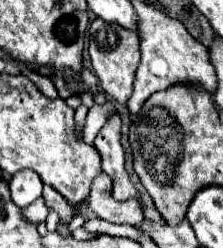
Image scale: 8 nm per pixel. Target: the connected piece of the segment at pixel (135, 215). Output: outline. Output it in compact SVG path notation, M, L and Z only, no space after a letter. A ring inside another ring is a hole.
M99 173L95 177L95 183L91 185L89 195L89 207L97 213L99 219L105 219L109 223L125 223L125 225L137 225L143 221L143 211L135 199L129 201L117 201L109 193L113 187L111 177L107 173Z

